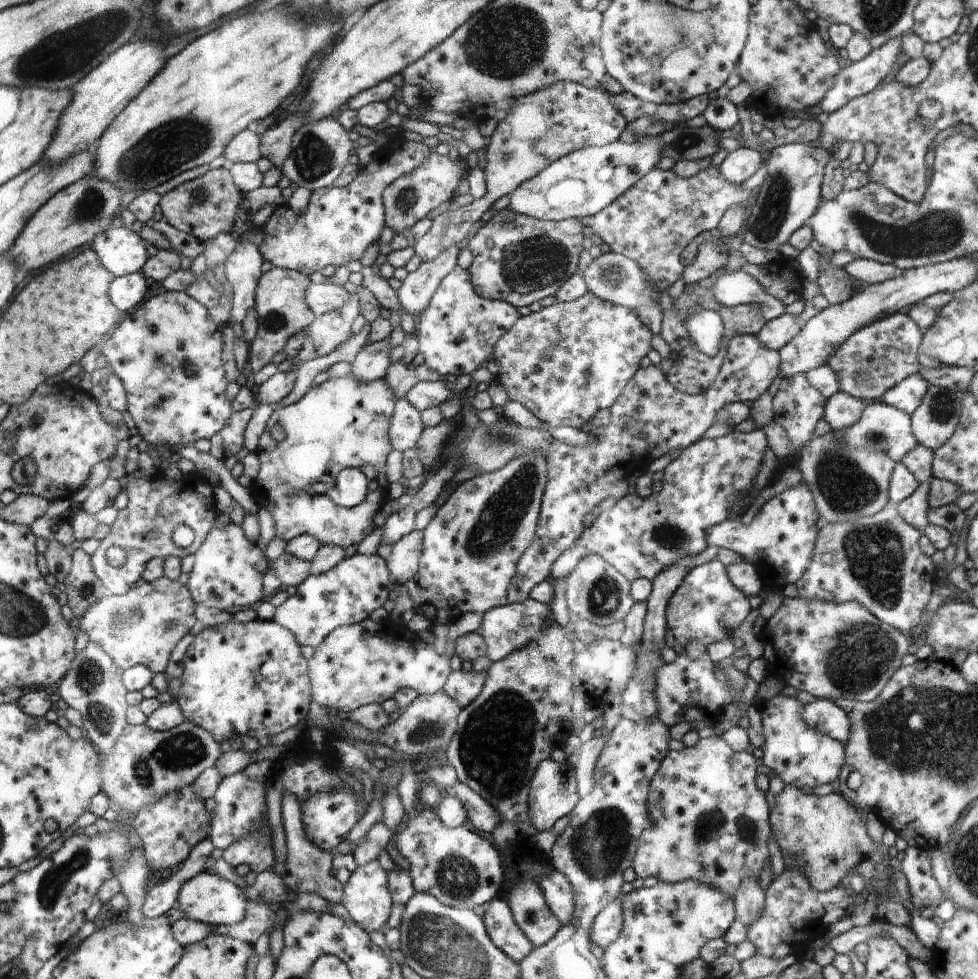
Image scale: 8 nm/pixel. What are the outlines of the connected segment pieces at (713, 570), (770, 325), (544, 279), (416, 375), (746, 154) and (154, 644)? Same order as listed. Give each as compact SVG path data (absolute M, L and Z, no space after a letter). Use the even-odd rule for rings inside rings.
M717 559L692 569L674 592L666 610L667 627L674 635L676 644L683 647L690 640L708 645L731 637L734 630L750 614L749 600L728 577L728 567Z
M785 313L783 316L767 321L756 332L756 340L762 346L778 351L800 332L801 326L802 324L796 320L795 316Z
M508 207L500 210L469 239L467 248L474 256L469 274L474 290L484 299L505 301L516 309L529 307L543 298L555 296L566 280L578 274L578 260L583 251L582 240L585 238L582 236L582 229L578 219L544 221L516 214Z
M394 361L388 368L384 380L388 388L396 394L396 398L402 399L417 384L418 380L427 379L429 381L441 381L442 377L434 370L428 370L424 365L414 366L414 364L404 364L401 361Z
M741 147L726 156L726 159L720 164L719 170L728 182L743 184L763 165L760 152Z
M166 576L154 582L140 579L126 594L112 596L108 593L100 604L92 604L92 608L88 608L88 616L82 616L80 628L88 636L88 640L100 642L100 646L110 654L120 669L127 670L137 665L144 665L155 674L165 673L171 653L178 642L189 632L196 632L196 624L200 624L200 620L196 619L196 608L200 606L196 604L187 586L178 580L168 580Z

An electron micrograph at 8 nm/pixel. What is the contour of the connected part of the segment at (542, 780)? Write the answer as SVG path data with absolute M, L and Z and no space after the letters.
M550 758L541 761L529 783L528 816L536 832L550 831L552 826L568 817L579 802L577 780L572 764L556 764Z

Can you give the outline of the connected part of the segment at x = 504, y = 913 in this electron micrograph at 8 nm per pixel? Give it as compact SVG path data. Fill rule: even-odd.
M503 895L494 898L485 912L483 922L486 933L495 948L502 950L506 957L520 963L530 952L532 944L518 928Z

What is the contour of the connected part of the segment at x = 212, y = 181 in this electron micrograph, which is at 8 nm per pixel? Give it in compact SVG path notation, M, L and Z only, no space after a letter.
M228 167L210 170L161 196L159 201L164 220L173 228L190 234L200 242L212 242L218 234L234 232L234 220L242 204L242 194L234 185Z

